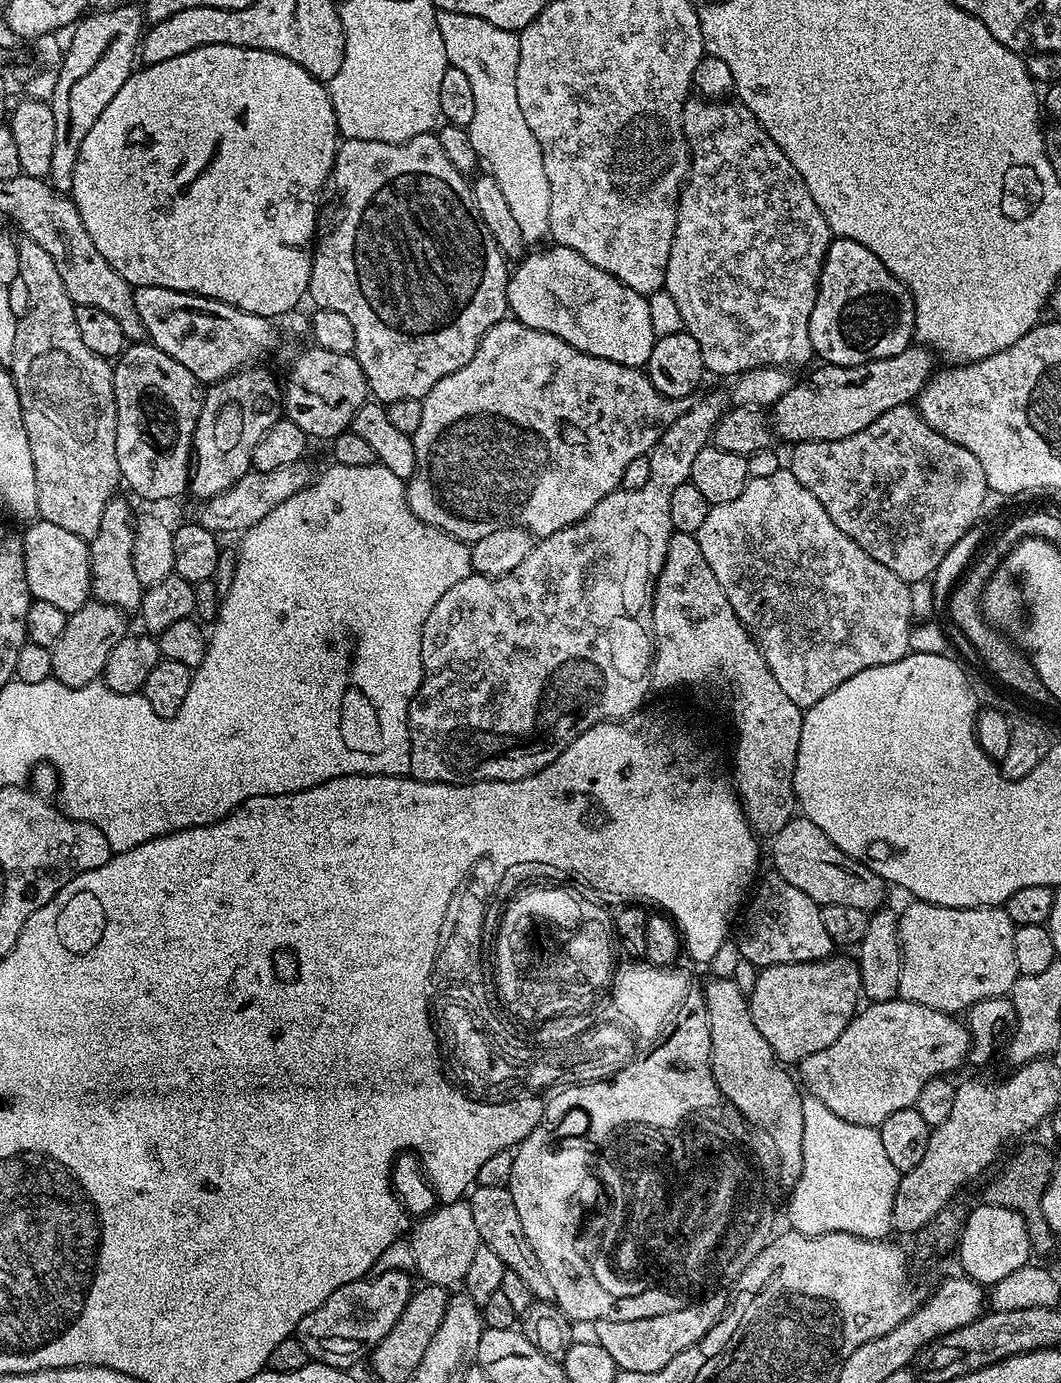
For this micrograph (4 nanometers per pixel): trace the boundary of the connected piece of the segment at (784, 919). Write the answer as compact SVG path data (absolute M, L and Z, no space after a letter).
M769 874L762 880L755 885L751 893L752 901L750 896L748 909L747 904L743 909L744 921L740 924L740 933L734 936L740 958L748 959L757 969L761 969L775 964L827 960L833 955L834 945L822 923L821 905L815 904L805 892L798 890L798 886L790 886L786 878Z

